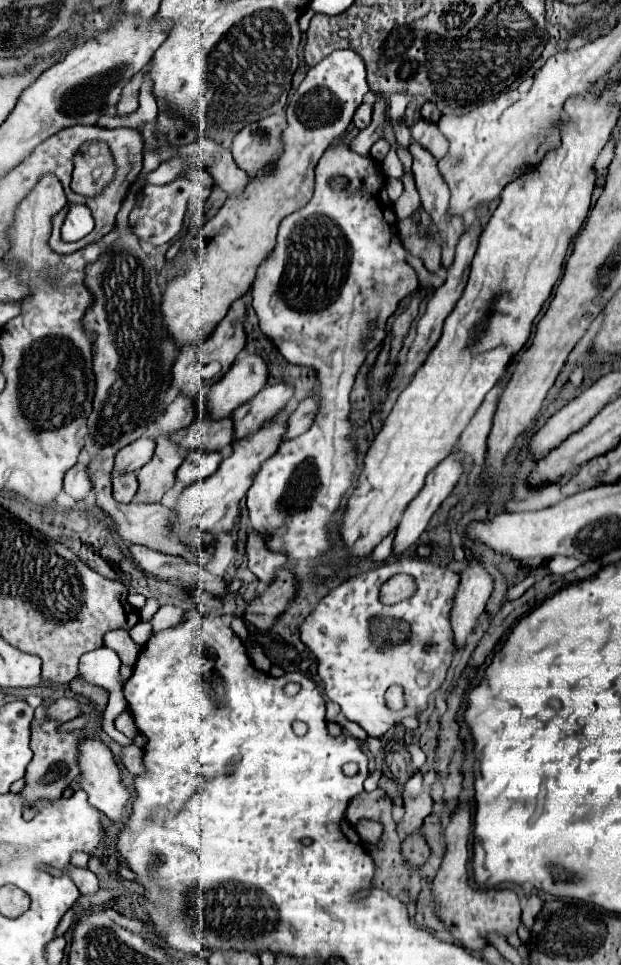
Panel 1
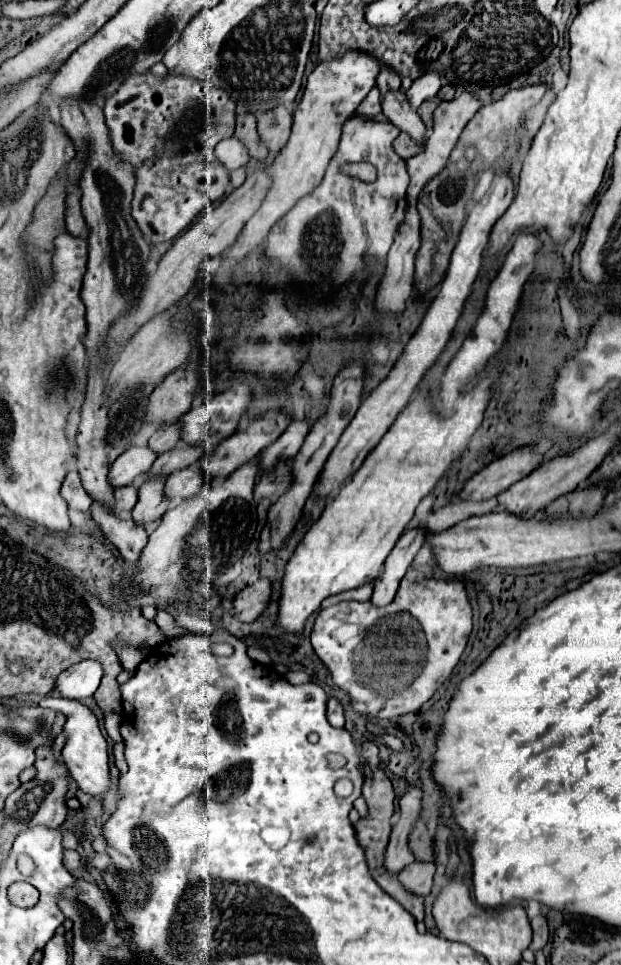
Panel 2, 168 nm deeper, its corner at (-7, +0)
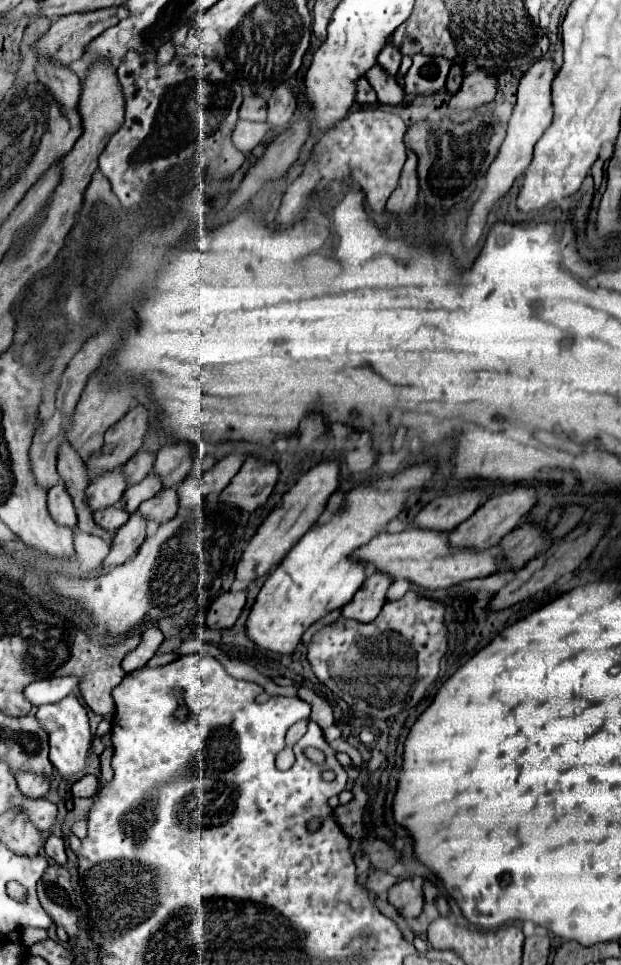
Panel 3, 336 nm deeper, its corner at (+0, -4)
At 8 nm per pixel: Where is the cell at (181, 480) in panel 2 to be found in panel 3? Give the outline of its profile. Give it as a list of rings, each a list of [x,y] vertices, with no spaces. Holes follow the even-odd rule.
[[[177,486],[175,488],[167,488],[167,490],[161,490],[155,498],[143,502],[139,506],[139,514],[145,518],[145,520],[155,520],[155,522],[167,522],[171,520],[179,510],[179,504],[177,504]]]

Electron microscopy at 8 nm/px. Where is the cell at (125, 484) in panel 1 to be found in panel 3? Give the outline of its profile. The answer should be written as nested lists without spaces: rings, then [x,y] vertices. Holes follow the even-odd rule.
[[[111,506],[107,510],[99,510],[93,514],[93,520],[97,526],[109,530],[109,532],[115,532],[117,528],[121,528],[127,520],[129,520],[129,514],[123,512],[123,508],[119,506]]]

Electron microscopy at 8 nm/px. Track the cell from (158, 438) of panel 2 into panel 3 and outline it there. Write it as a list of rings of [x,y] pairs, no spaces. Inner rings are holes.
[[[137,452],[123,468],[123,476],[127,480],[127,486],[133,486],[137,482],[141,482],[151,470],[153,470],[153,462],[155,462],[155,456],[149,454],[149,452]]]

